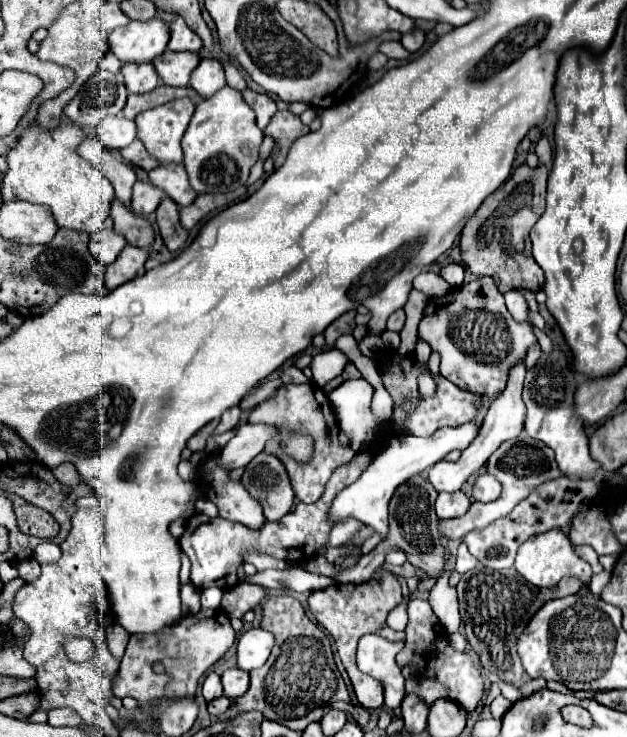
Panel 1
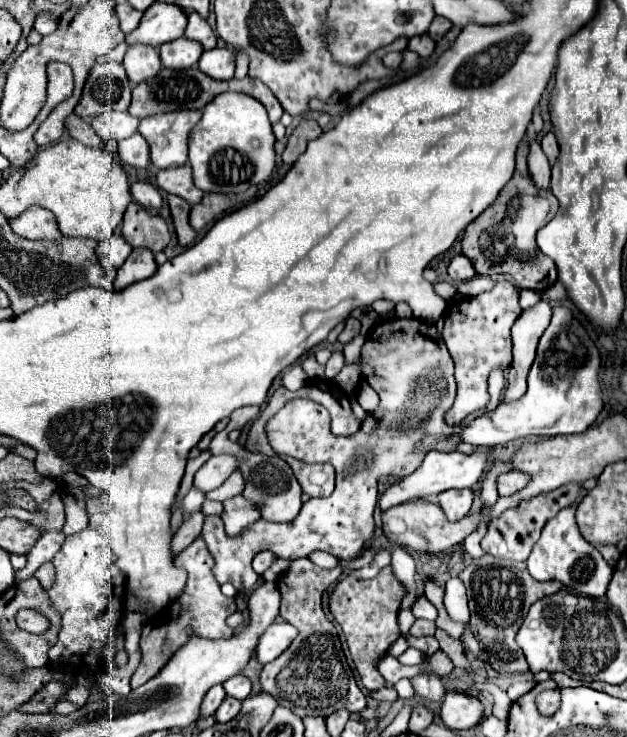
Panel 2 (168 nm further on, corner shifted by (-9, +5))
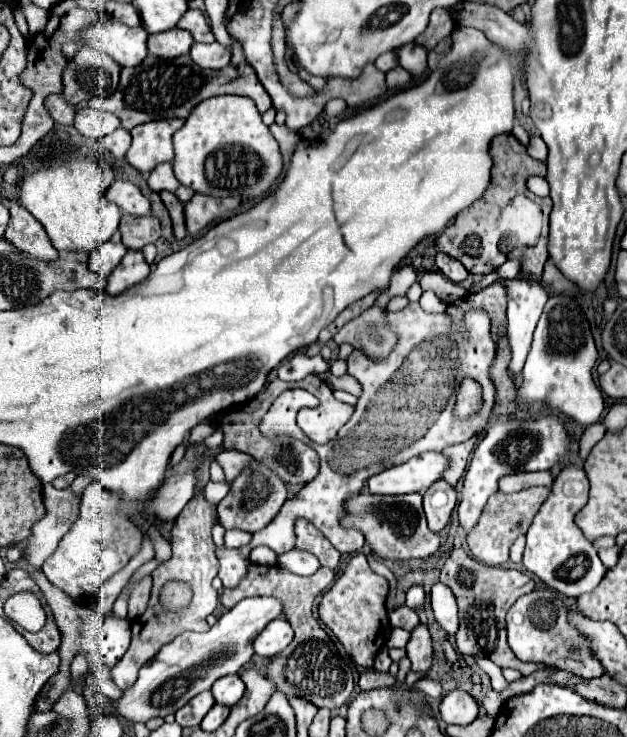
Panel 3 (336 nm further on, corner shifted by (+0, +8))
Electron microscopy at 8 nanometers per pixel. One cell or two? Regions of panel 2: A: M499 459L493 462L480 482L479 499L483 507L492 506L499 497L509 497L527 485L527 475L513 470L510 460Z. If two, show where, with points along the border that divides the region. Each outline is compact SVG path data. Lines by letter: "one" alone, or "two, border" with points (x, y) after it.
A: two, border (512, 470), (502, 472), (496, 478), (496, 492), (499, 496)

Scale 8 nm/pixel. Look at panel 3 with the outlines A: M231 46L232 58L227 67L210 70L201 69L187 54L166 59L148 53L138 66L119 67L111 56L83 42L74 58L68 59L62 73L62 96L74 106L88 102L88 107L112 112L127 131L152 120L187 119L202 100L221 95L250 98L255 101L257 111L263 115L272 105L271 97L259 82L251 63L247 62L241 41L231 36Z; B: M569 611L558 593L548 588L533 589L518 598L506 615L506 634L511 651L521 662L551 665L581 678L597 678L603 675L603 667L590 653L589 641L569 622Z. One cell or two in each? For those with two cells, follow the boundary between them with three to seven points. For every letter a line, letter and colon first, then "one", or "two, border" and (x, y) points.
A: two, border (121, 67), (115, 89), (109, 95), (96, 95), (87, 101)
B: one

